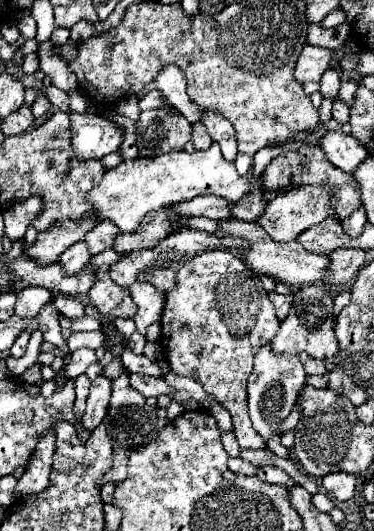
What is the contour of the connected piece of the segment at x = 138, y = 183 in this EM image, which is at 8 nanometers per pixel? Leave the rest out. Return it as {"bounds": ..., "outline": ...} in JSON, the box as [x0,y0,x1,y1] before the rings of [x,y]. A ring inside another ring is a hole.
{"bounds":[87,142,253,232],"outline":[[[213,142],[207,150],[195,150],[193,154],[187,154],[185,150],[173,150],[155,158],[125,160],[121,166],[105,172],[101,184],[87,194],[87,200],[95,204],[95,214],[99,218],[113,220],[121,228],[121,232],[133,232],[137,230],[145,214],[163,206],[193,200],[197,196],[213,194],[237,202],[253,190],[251,180],[253,164],[245,176],[237,174],[235,164],[225,160],[219,144]]]}

